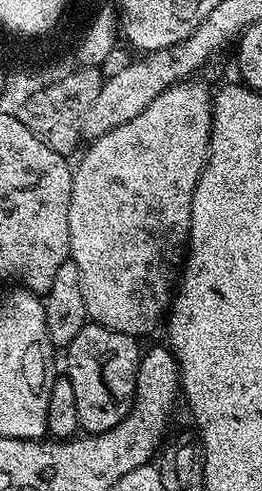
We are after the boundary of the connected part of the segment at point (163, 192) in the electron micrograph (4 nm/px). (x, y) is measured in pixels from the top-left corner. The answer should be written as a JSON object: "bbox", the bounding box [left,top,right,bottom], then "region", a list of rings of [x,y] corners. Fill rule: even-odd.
{"bbox":[67,79,214,338],"region":[[[199,79],[179,81],[155,103],[151,103],[131,123],[123,123],[123,127],[115,127],[107,135],[98,137],[96,141],[88,146],[85,154],[80,154],[81,162],[73,169],[73,186],[71,187],[71,203],[67,223],[69,224],[69,256],[79,267],[79,275],[83,283],[83,303],[89,312],[90,322],[102,325],[108,329],[114,329],[125,333],[128,337],[144,338],[144,333],[149,333],[157,324],[166,320],[167,314],[172,306],[175,290],[179,285],[179,274],[183,269],[183,262],[187,257],[187,246],[189,244],[189,228],[191,227],[191,203],[195,195],[195,187],[201,178],[201,172],[205,161],[209,157],[209,132],[213,130],[213,99],[214,94]]]}

